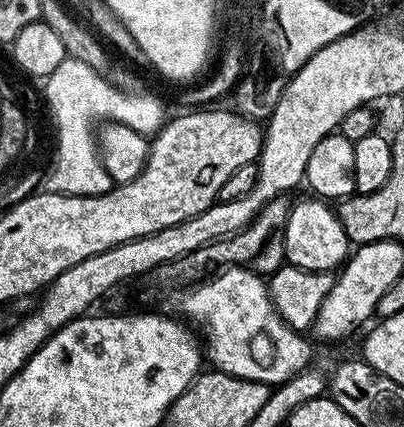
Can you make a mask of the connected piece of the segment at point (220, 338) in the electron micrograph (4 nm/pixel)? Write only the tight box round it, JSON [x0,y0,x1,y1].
[180,266,313,388]

